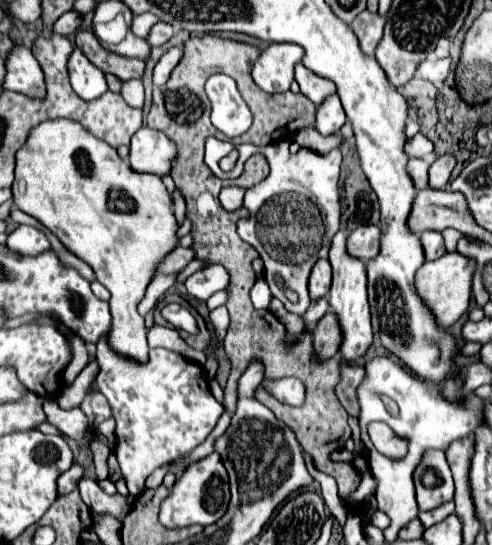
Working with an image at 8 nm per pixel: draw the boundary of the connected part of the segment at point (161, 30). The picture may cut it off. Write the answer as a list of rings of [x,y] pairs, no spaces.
[[[159,21],[157,25],[151,27],[151,31],[149,31],[149,35],[147,35],[147,43],[149,43],[151,47],[161,47],[161,45],[165,45],[165,43],[171,39],[171,35],[173,35],[171,25]]]

